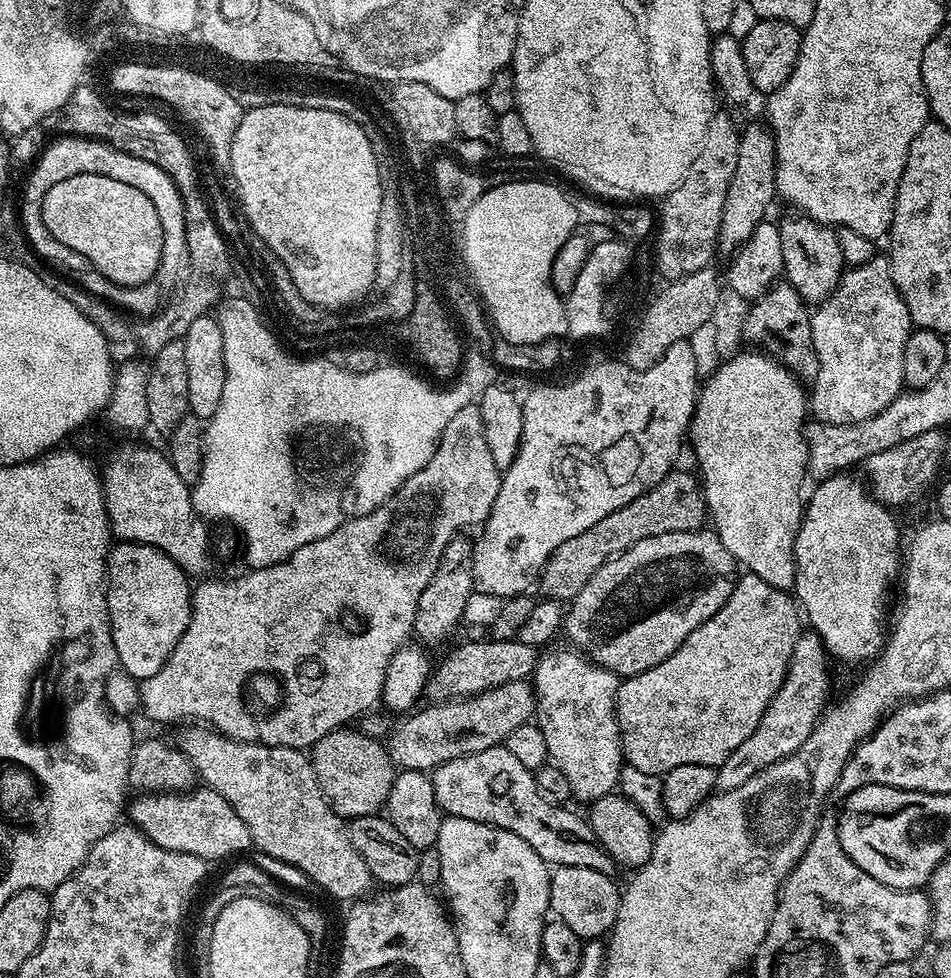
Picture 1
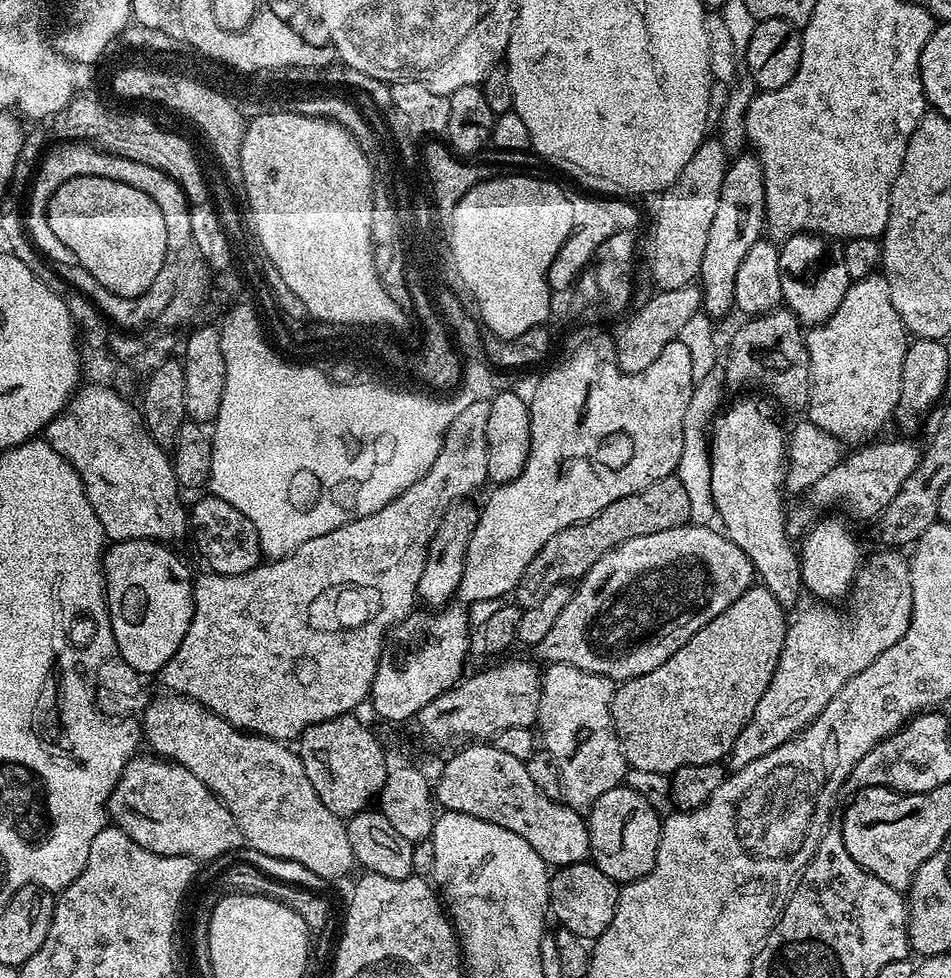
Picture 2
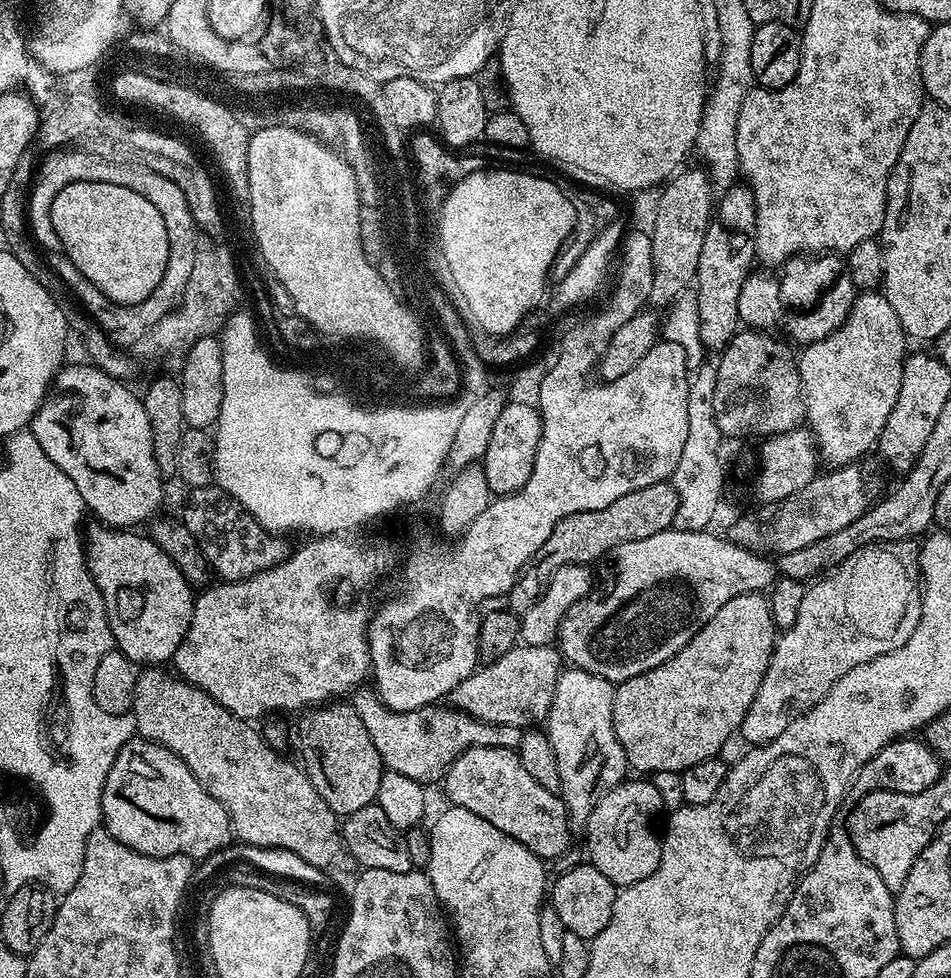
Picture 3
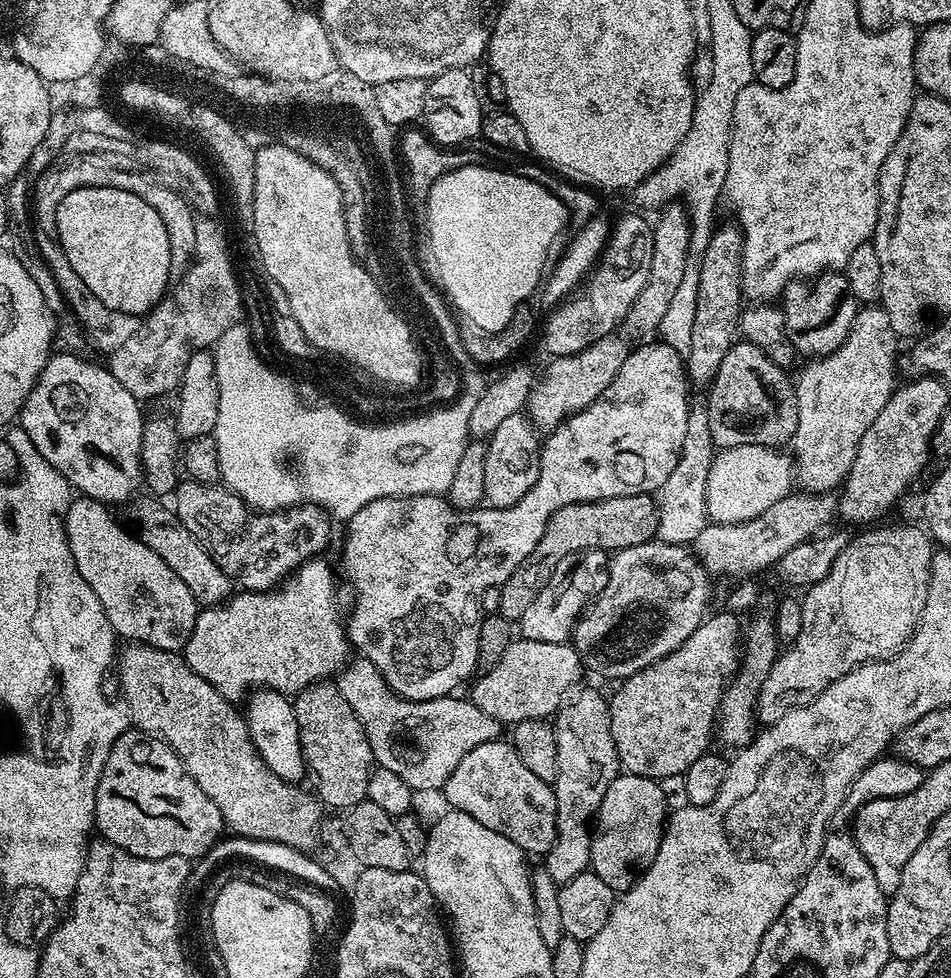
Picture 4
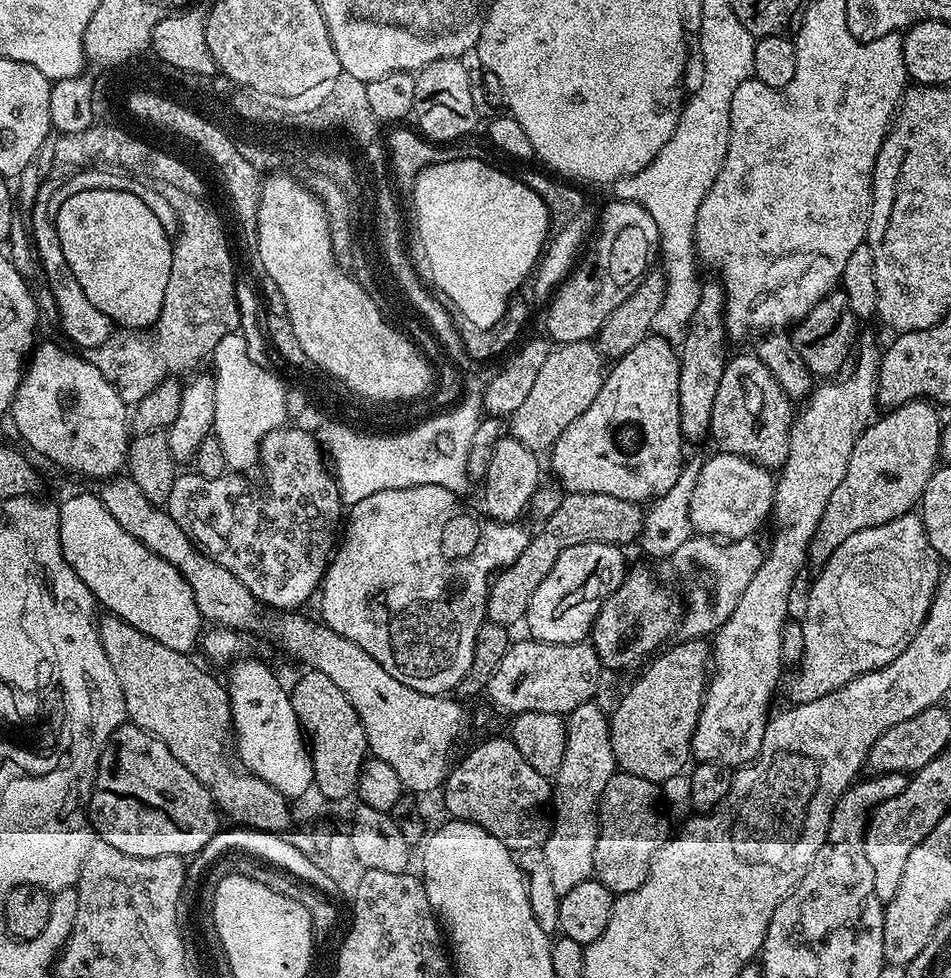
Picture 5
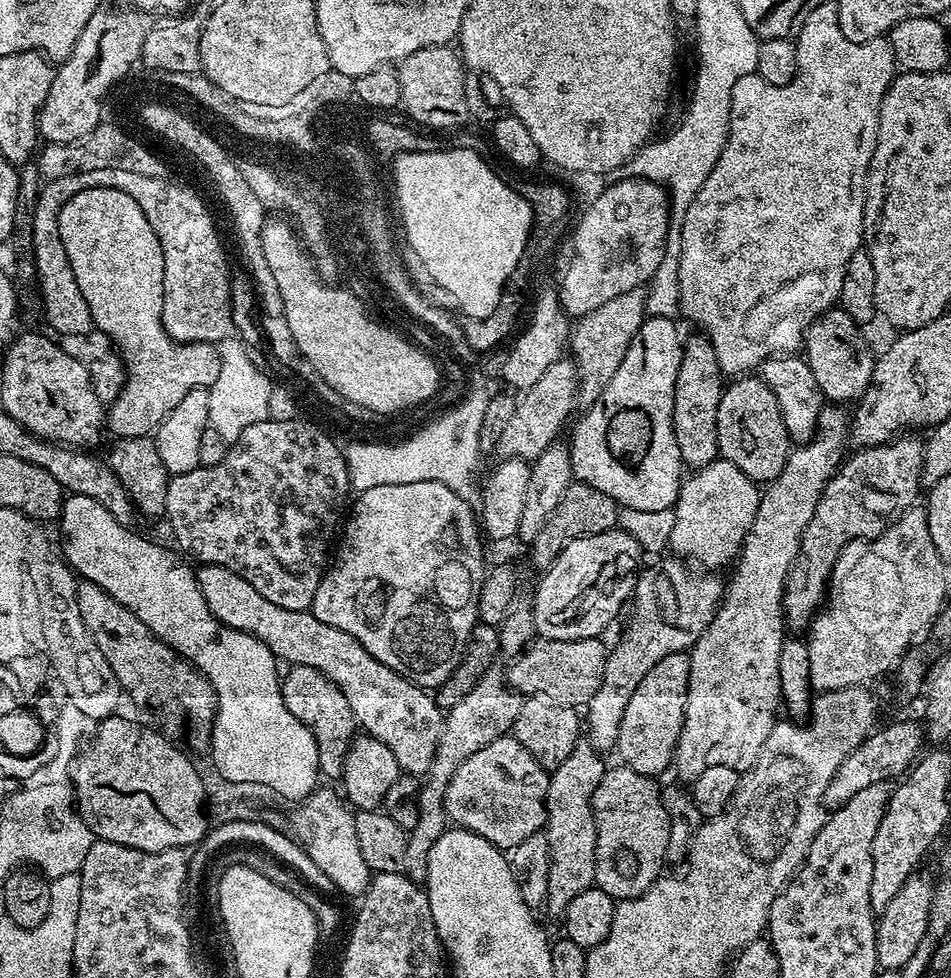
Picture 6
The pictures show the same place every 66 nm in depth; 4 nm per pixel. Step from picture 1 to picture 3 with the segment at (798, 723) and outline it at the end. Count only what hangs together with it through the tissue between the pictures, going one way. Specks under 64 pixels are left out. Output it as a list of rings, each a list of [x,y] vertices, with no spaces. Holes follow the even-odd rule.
[[[915,539],[899,540],[898,542],[878,542],[877,544],[867,544],[861,548],[856,548],[854,554],[850,554],[846,560],[837,564],[823,578],[809,583],[804,590],[802,606],[798,606],[798,618],[794,618],[794,626],[783,629],[779,633],[776,645],[772,647],[772,657],[766,666],[762,686],[758,686],[758,694],[754,698],[754,702],[750,702],[750,710],[746,710],[746,714],[740,723],[739,739],[744,739],[745,745],[748,746],[759,746],[774,742],[774,738],[778,738],[778,734],[782,734],[782,730],[786,730],[786,726],[794,719],[794,714],[807,712],[809,708],[813,708],[827,694],[830,686],[834,686],[834,682],[838,682],[838,678],[842,678],[842,674],[854,670],[854,666],[862,666],[862,662],[870,662],[882,654],[890,654],[894,650],[898,650],[898,646],[905,644],[910,638],[910,634],[914,634],[914,626],[918,626],[920,621],[921,591],[920,550]]]

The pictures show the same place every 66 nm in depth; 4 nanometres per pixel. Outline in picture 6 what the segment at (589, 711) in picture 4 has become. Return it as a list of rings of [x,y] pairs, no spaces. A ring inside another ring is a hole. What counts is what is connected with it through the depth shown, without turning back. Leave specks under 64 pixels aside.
[[[581,742],[570,750],[570,758],[562,766],[551,769],[548,777],[546,831],[550,842],[550,878],[546,886],[546,912],[556,918],[563,917],[566,906],[596,882],[596,823],[592,799],[606,767],[604,760],[587,742]]]

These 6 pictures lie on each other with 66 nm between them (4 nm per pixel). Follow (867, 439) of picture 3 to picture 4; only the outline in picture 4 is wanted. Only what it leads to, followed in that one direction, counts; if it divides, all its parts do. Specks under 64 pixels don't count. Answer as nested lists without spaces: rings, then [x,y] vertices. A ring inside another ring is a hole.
[[[864,306],[857,311],[854,326],[846,342],[842,342],[838,350],[834,350],[828,356],[809,359],[805,363],[808,365],[801,370],[800,380],[798,376],[795,381],[798,430],[792,436],[790,445],[794,453],[794,480],[803,491],[832,494],[843,485],[850,466],[854,466],[854,454],[858,454],[858,442],[862,442],[862,434],[870,430],[870,422],[878,418],[882,406],[886,406],[897,387],[896,343],[898,337],[894,326],[890,326],[890,314],[886,314],[883,306]]]

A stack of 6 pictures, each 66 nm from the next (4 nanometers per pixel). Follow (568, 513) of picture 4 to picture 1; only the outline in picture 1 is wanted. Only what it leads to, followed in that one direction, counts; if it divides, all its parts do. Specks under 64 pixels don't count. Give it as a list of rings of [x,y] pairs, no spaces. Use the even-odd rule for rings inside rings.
[[[679,470],[667,472],[662,482],[658,482],[650,490],[646,490],[641,496],[634,498],[634,502],[606,514],[606,518],[602,518],[602,522],[598,522],[594,526],[590,526],[590,530],[578,534],[578,538],[570,538],[566,542],[562,542],[562,546],[558,546],[558,550],[554,550],[554,554],[544,564],[544,571],[538,577],[538,588],[544,591],[545,597],[561,602],[571,602],[586,585],[586,582],[589,582],[590,578],[594,576],[596,570],[602,567],[607,560],[622,555],[636,542],[654,538],[655,535],[670,534],[671,531],[703,529],[705,524],[706,505],[699,479],[693,473],[691,476],[690,473],[679,472]]]

